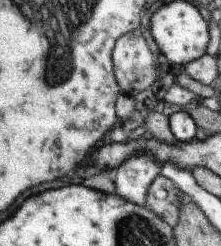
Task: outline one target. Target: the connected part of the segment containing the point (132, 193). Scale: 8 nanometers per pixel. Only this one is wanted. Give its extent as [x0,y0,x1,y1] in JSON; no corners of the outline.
[115,154,161,206]

